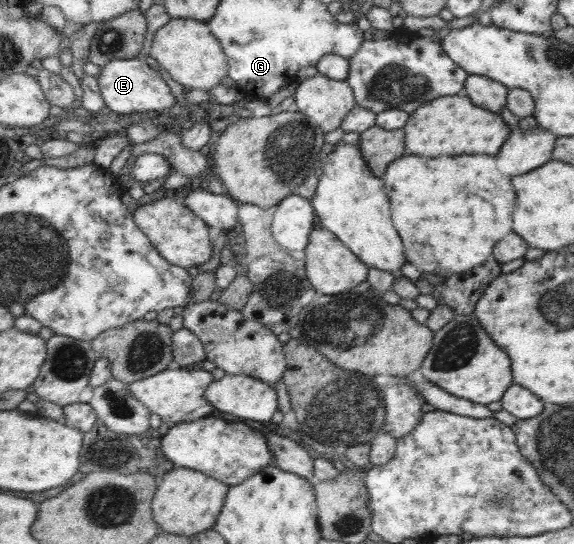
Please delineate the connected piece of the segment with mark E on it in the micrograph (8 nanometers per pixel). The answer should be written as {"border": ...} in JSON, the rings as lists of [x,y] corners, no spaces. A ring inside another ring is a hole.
{"border":[[[116,59],[101,67],[100,86],[103,97],[107,101],[112,115],[133,114],[133,112],[149,112],[149,110],[179,111],[177,98],[173,96],[171,86],[165,82],[160,71],[143,60]]]}

